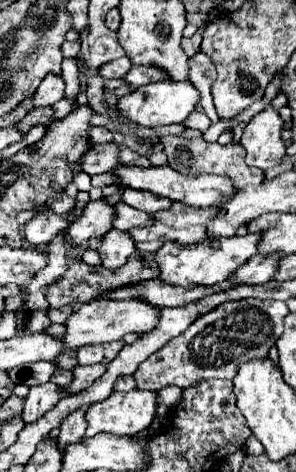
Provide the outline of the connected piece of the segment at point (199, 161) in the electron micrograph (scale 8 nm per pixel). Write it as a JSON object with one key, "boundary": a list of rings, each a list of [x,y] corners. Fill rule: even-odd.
{"boundary":[[[165,136],[161,138],[161,144],[165,148],[165,154],[169,158],[169,166],[173,170],[177,170],[179,174],[185,176],[195,176],[195,174],[219,174],[219,176],[227,176],[231,178],[235,188],[245,188],[245,186],[259,186],[265,178],[263,170],[259,168],[251,168],[243,162],[243,148],[237,144],[227,144],[221,146],[217,142],[205,142],[203,138],[195,138],[195,140],[185,140],[181,136]]]}

